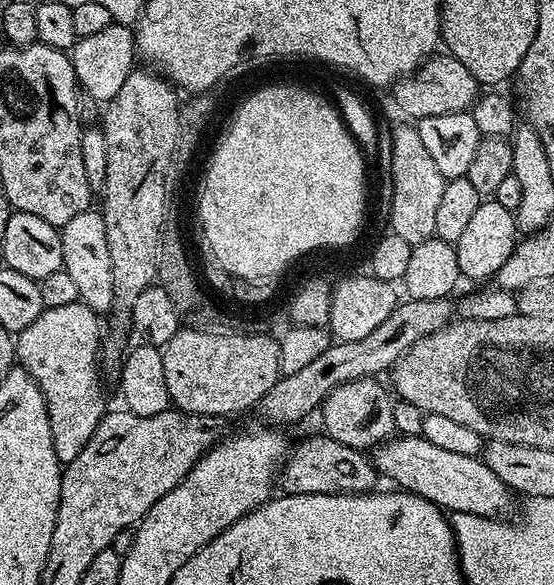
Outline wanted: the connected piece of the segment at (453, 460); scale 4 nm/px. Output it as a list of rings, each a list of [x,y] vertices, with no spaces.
[[[420,434],[414,436],[394,435],[385,441],[372,453],[373,467],[377,469],[382,477],[394,480],[394,485],[400,486],[404,491],[414,492],[416,496],[427,498],[432,504],[444,510],[446,513],[466,512],[467,514],[479,514],[480,516],[500,517],[509,508],[509,503],[515,499],[514,493],[486,466],[484,459],[468,456],[467,454],[455,454],[451,450],[443,450],[439,446],[427,442]]]

